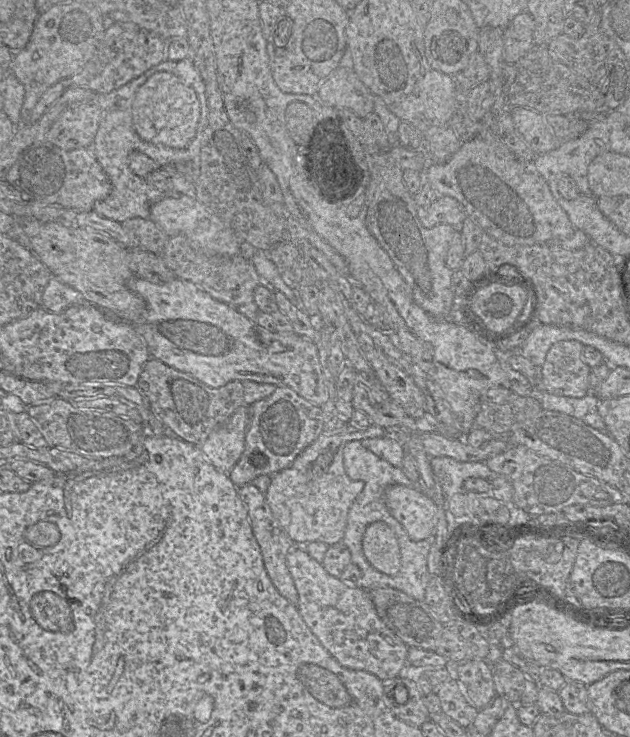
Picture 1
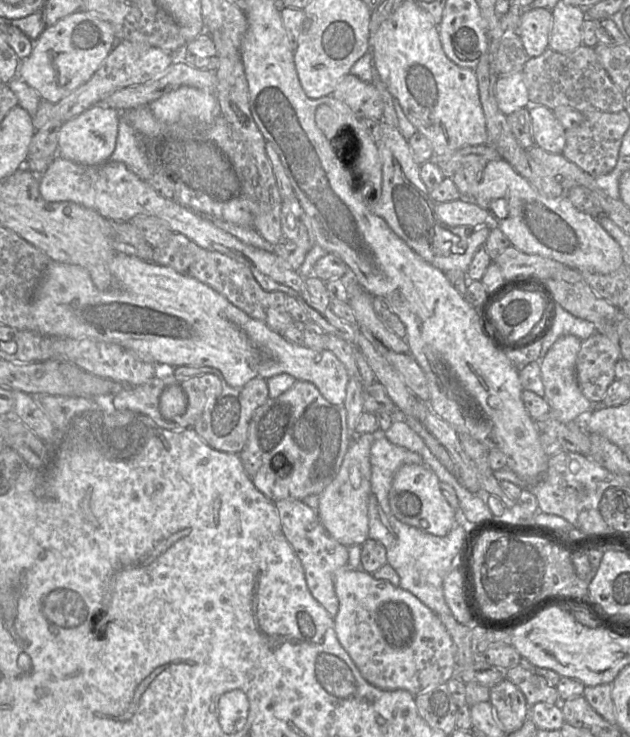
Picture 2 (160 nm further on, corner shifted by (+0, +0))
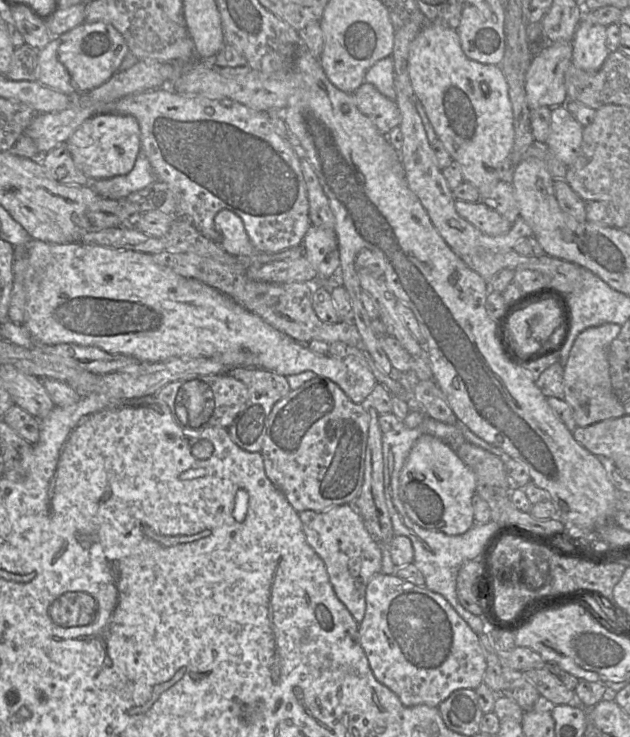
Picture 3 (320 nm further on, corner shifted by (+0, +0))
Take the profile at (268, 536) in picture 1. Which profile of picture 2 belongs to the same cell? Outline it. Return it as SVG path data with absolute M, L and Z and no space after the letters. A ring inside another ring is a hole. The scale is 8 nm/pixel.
M294 499L279 500L275 502L275 506L279 513L283 534L302 564L310 593L334 618L339 610L339 600L334 587L334 573L348 566L349 547L335 540L327 532L315 508Z

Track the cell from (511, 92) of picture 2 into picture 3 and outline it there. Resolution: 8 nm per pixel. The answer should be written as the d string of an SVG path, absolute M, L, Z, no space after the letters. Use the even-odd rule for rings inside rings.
M571 41L549 44L533 58L525 75L526 101L531 110L568 101L564 74L572 63Z

